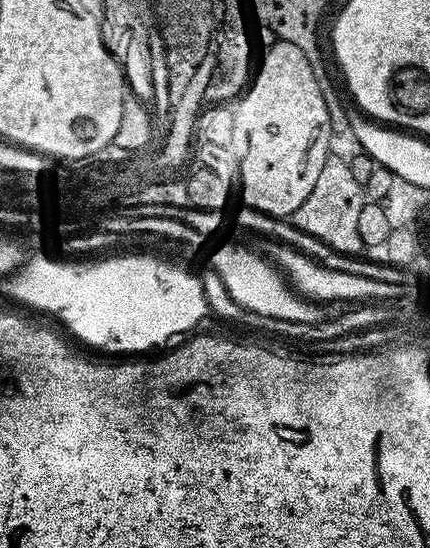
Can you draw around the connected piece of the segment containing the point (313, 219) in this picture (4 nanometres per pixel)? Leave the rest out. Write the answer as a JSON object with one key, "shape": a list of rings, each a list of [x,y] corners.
{"shape":[[[330,154],[323,162],[323,170],[319,170],[319,179],[311,194],[303,201],[303,206],[295,210],[291,217],[293,227],[313,235],[319,242],[327,242],[332,251],[342,254],[357,254],[363,245],[359,236],[359,212],[366,204],[363,187],[355,182],[351,174],[349,160],[340,160],[337,154]]]}

